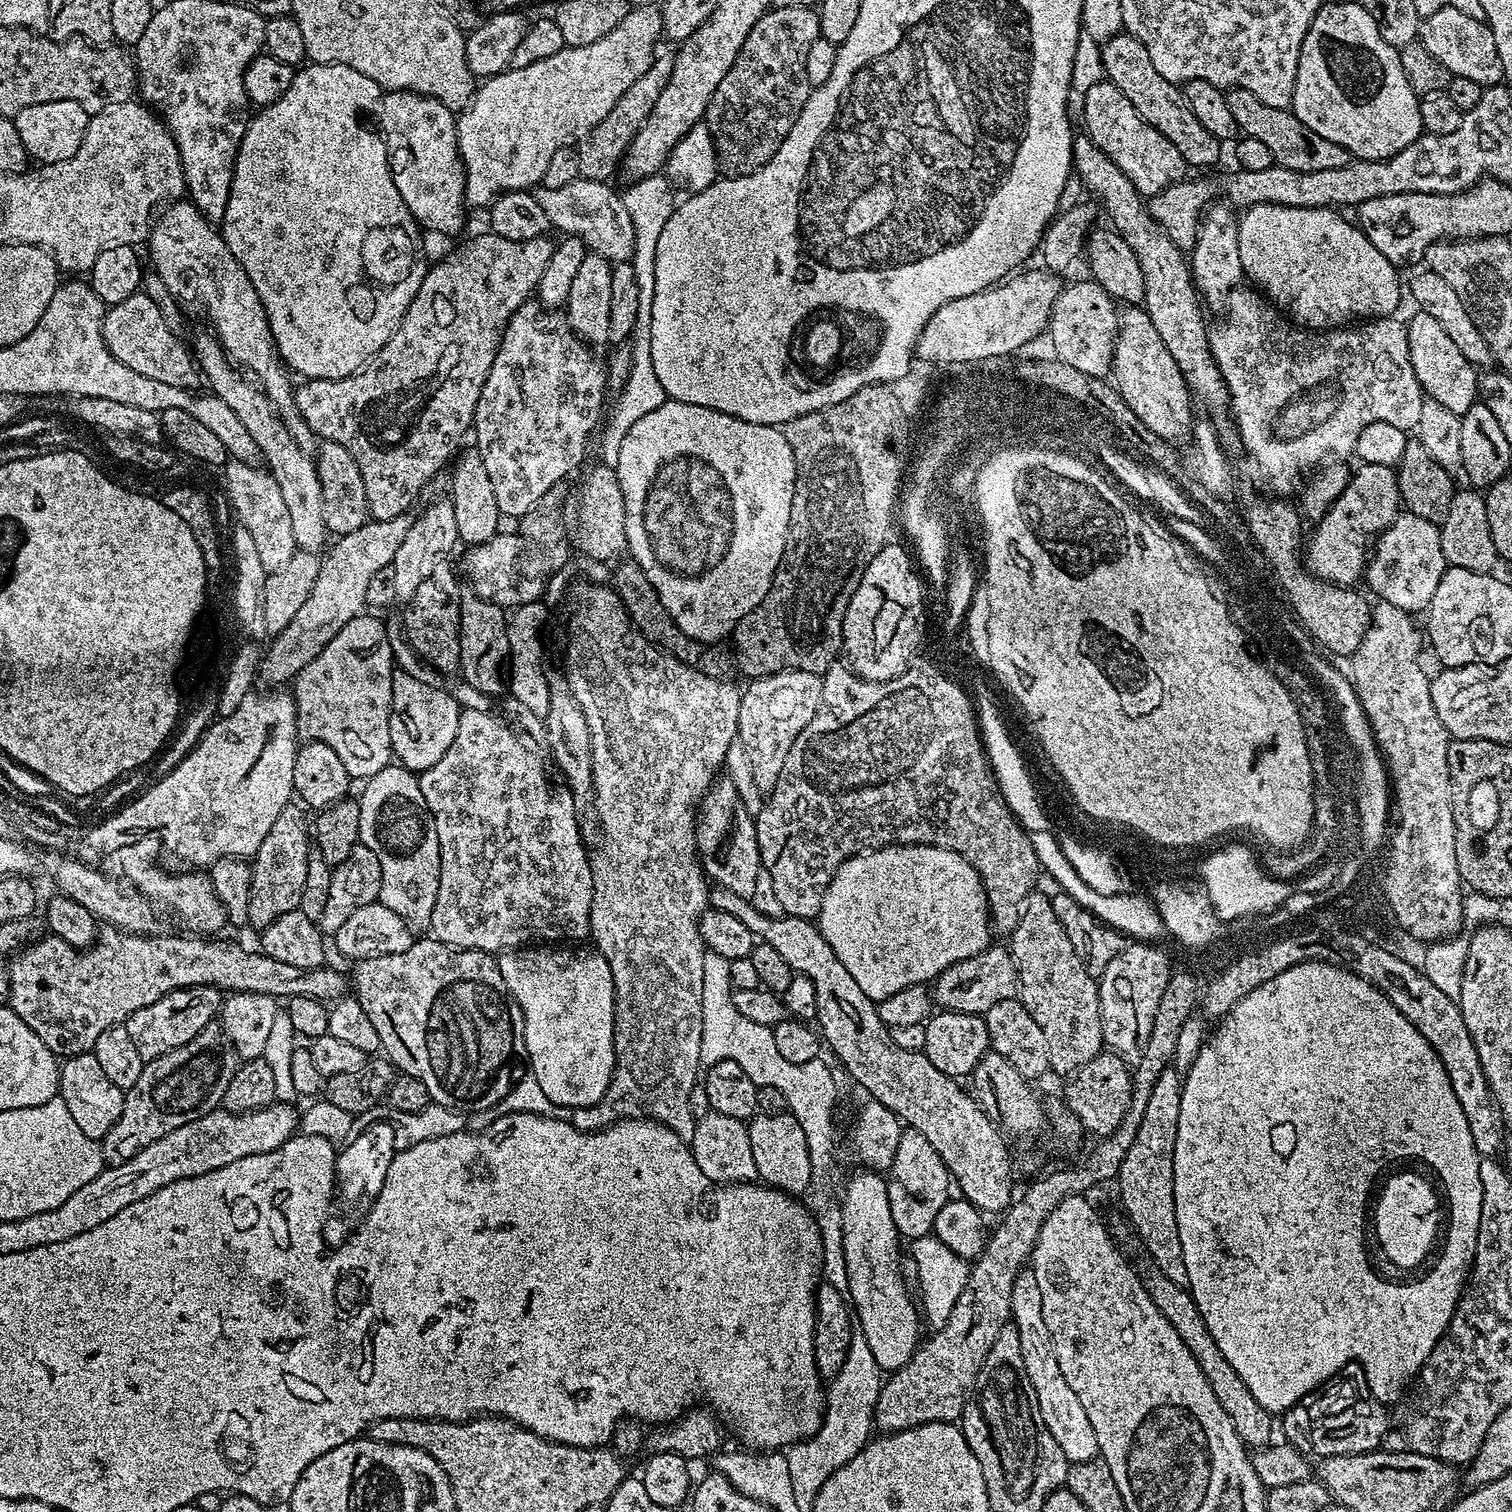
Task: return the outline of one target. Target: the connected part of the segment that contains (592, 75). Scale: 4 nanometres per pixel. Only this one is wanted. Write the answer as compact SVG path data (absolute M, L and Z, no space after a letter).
M633 7L624 15L622 22L618 22L618 26L614 26L614 30L610 30L610 34L598 38L598 42L590 42L590 46L574 46L573 48L565 46L561 52L553 54L550 58L545 58L543 62L534 62L534 66L526 66L525 68L509 67L506 72L500 72L497 76L487 77L477 87L472 99L468 101L468 105L456 117L456 148L460 152L460 161L464 164L465 201L471 207L473 204L476 208L487 209L492 201L502 192L535 189L543 181L546 174L546 165L549 164L550 157L557 150L579 144L586 134L590 134L590 130L594 130L594 126L598 126L598 122L602 122L602 118L606 118L606 114L610 114L610 110L614 110L614 102L618 102L618 98L622 98L622 94L626 94L626 90L630 90L630 86L634 86L634 82L638 82L638 78L642 78L642 74L646 74L646 70L652 65L654 59L652 47L655 46L656 39L661 39L661 36L661 13L657 9L655 12L652 8Z

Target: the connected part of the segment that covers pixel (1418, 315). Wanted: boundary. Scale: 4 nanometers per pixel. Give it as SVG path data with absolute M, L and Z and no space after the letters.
M1419 310L1413 313L1412 321L1409 319L1406 324L1410 366L1414 366L1414 374L1427 399L1442 402L1442 406L1454 410L1454 414L1462 417L1478 400L1477 369L1462 356L1461 351L1454 346L1453 339L1446 334L1437 319Z

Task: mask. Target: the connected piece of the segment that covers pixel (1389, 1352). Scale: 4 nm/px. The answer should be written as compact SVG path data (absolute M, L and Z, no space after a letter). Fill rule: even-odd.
M1307 960L1298 966L1290 966L1290 970L1282 970L1282 974L1278 974L1270 982L1262 982L1262 986L1258 986L1258 990L1250 990L1250 994L1246 994L1246 998L1242 998L1242 1002L1235 1004L1225 1016L1219 1017L1217 1024L1220 1025L1213 1032L1211 1029L1210 1035L1205 1039L1203 1046L1194 1058L1194 1062L1183 1077L1180 1089L1182 1110L1178 1110L1178 1138L1174 1146L1174 1218L1178 1218L1178 1238L1182 1238L1182 1258L1186 1262L1186 1278L1188 1279L1186 1287L1192 1293L1194 1302L1202 1314L1202 1322L1206 1322L1206 1330L1210 1330L1210 1338L1214 1338L1214 1342L1218 1342L1218 1350L1222 1350L1226 1362L1230 1362L1230 1366L1234 1366L1234 1370L1238 1370L1238 1378L1242 1378L1242 1382L1246 1382L1250 1394L1254 1394L1254 1398L1258 1398L1258 1406L1262 1406L1270 1413L1283 1414L1287 1412L1295 1404L1299 1404L1300 1399L1306 1393L1319 1388L1327 1380L1333 1379L1341 1370L1347 1369L1351 1360L1357 1360L1360 1363L1359 1371L1366 1378L1374 1398L1378 1398L1378 1402L1382 1405L1395 1405L1405 1395L1409 1385L1419 1377L1421 1366L1426 1362L1426 1358L1430 1358L1430 1350L1434 1350L1436 1343L1448 1331L1448 1325L1452 1322L1452 1315L1456 1313L1462 1300L1460 1291L1463 1290L1467 1280L1469 1283L1470 1273L1476 1263L1478 1226L1482 1218L1482 1178L1478 1178L1482 1157L1474 1146L1474 1137L1470 1134L1470 1126L1466 1126L1466 1114L1462 1114L1462 1106L1454 1094L1454 1086L1450 1086L1446 1066L1442 1066L1442 1062L1430 1046L1430 1042L1426 1042L1426 1038L1422 1038L1422 1034L1418 1034L1416 1027L1400 1013L1398 1006L1394 1006L1394 1002L1390 1002L1390 998L1386 998L1386 994L1382 994L1373 984L1366 982L1358 974L1348 972L1345 968L1339 968L1337 964L1327 964L1325 960ZM1399 1156L1413 1156L1416 1160L1425 1160L1440 1175L1439 1183L1442 1187L1447 1192L1452 1192L1452 1241L1448 1243L1448 1252L1444 1255L1440 1268L1436 1272L1432 1272L1432 1276L1428 1276L1428 1280L1424 1280L1424 1284L1416 1284L1416 1288L1388 1288L1388 1284L1380 1284L1380 1280L1375 1280L1372 1277L1372 1272L1368 1272L1368 1264L1364 1264L1364 1252L1360 1252L1360 1212L1364 1208L1364 1192L1369 1192L1377 1183L1376 1175L1383 1170L1384 1163L1387 1160L1396 1160Z

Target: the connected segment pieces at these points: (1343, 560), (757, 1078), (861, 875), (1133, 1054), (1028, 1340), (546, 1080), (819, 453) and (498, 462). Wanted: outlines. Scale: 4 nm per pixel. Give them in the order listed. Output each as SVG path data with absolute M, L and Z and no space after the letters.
M1361 463L1359 467L1357 472L1353 471L1349 475L1348 485L1340 491L1338 499L1315 521L1316 529L1309 540L1307 537L1302 552L1307 571L1331 584L1352 586L1359 576L1361 579L1365 575L1366 553L1374 537L1385 532L1402 512L1395 467L1366 463Z
M705 951L702 958L702 1050L700 1059L705 1065L717 1064L723 1060L738 1062L746 1075L754 1081L757 1089L776 1088L785 1100L787 1111L798 1118L798 1126L806 1134L812 1167L811 1191L820 1192L828 1180L828 1163L832 1160L832 1115L836 1112L836 1080L832 1072L817 1058L810 1062L795 1064L786 1062L774 1042L771 1027L750 1022L738 1014L732 1001L733 986L730 982L730 960L722 954Z
M889 844L886 848L874 848L860 853L859 856L852 856L842 862L842 866L838 866L838 870L822 898L818 927L820 933L826 938L826 942L830 942L830 950L834 950L834 954L838 954L842 966L846 966L846 970L850 970L850 974L854 977L854 982L858 982L862 994L879 1002L890 998L890 994L898 994L898 990L906 990L906 986L928 984L935 981L937 976L941 976L946 969L954 966L954 962L974 958L974 954L983 952L985 948L989 947L988 894L984 891L984 884L980 881L976 867L970 862L966 862L966 858L962 858L962 854L949 848L939 848L933 844Z
M1128 942L1098 978L1100 1017L1105 1045L1125 1062L1137 1062L1150 1039L1159 999L1174 973L1168 956L1152 942Z
M1021 1270L1014 1278L1010 1302L1012 1303L1010 1320L1018 1326L1018 1339L1022 1342L1022 1362L1026 1365L1026 1378L1030 1378L1030 1386L1040 1407L1042 1422L1046 1422L1046 1430L1054 1434L1054 1442L1062 1446L1062 1454L1066 1454L1066 1458L1072 1464L1097 1459L1100 1447L1098 1438L1094 1438L1094 1426L1090 1426L1090 1418L1086 1418L1086 1410L1082 1410L1078 1394L1070 1390L1066 1378L1062 1378L1062 1370L1058 1370L1058 1358L1054 1354L1050 1330L1046 1330L1046 1318L1042 1318L1042 1294L1031 1270Z
M521 946L499 953L498 963L509 994L522 1010L531 1079L557 1109L597 1104L614 1074L614 978L602 954L592 946Z
M863 384L846 402L838 402L834 406L826 406L822 410L814 410L810 414L802 414L794 418L788 424L783 425L782 431L786 442L790 442L790 450L794 450L794 462L796 463L796 481L794 482L794 502L790 506L790 526L786 538L786 550L782 554L782 562L772 579L770 590L750 614L740 619L730 633L730 640L736 643L736 652L740 655L738 668L748 675L748 678L759 678L762 676L773 676L779 672L793 672L794 670L806 670L822 674L826 669L837 663L842 652L844 642L844 619L846 610L850 606L850 598L854 590L858 590L858 582L870 566L873 558L884 549L880 543L882 540L882 520L878 520L876 512L870 512L864 504L898 504L901 494L902 481L906 476L906 460L904 455L908 452L908 424L910 417L901 409L901 403L894 390L887 384Z
M535 307L516 312L505 326L500 349L490 366L490 374L486 374L472 419L474 436L476 432L474 444L480 450L482 462L486 462L494 486L494 499L504 518L526 514L550 486L561 483L565 479L563 476L570 475L583 462L592 431L601 427L606 412L604 391L610 388L605 361L599 360L592 353L595 351L572 331L567 319L559 311Z

